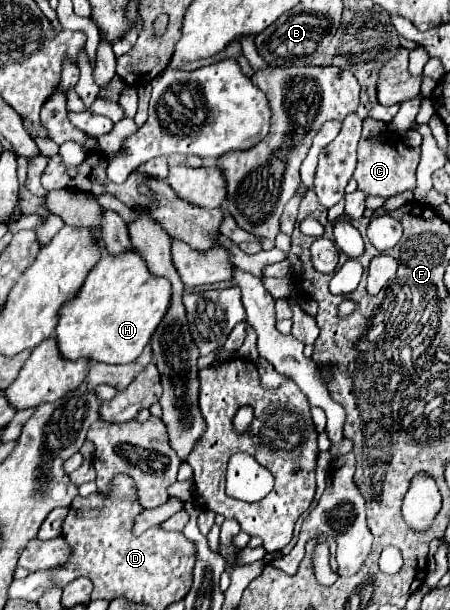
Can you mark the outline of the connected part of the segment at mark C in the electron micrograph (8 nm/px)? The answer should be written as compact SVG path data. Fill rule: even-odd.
M385 131L371 139L361 139L359 149L357 149L359 159L357 159L357 169L353 173L353 179L357 181L359 189L367 195L391 197L391 195L407 191L407 189L413 191L419 155L421 155L421 147L405 145L405 141L393 131Z

